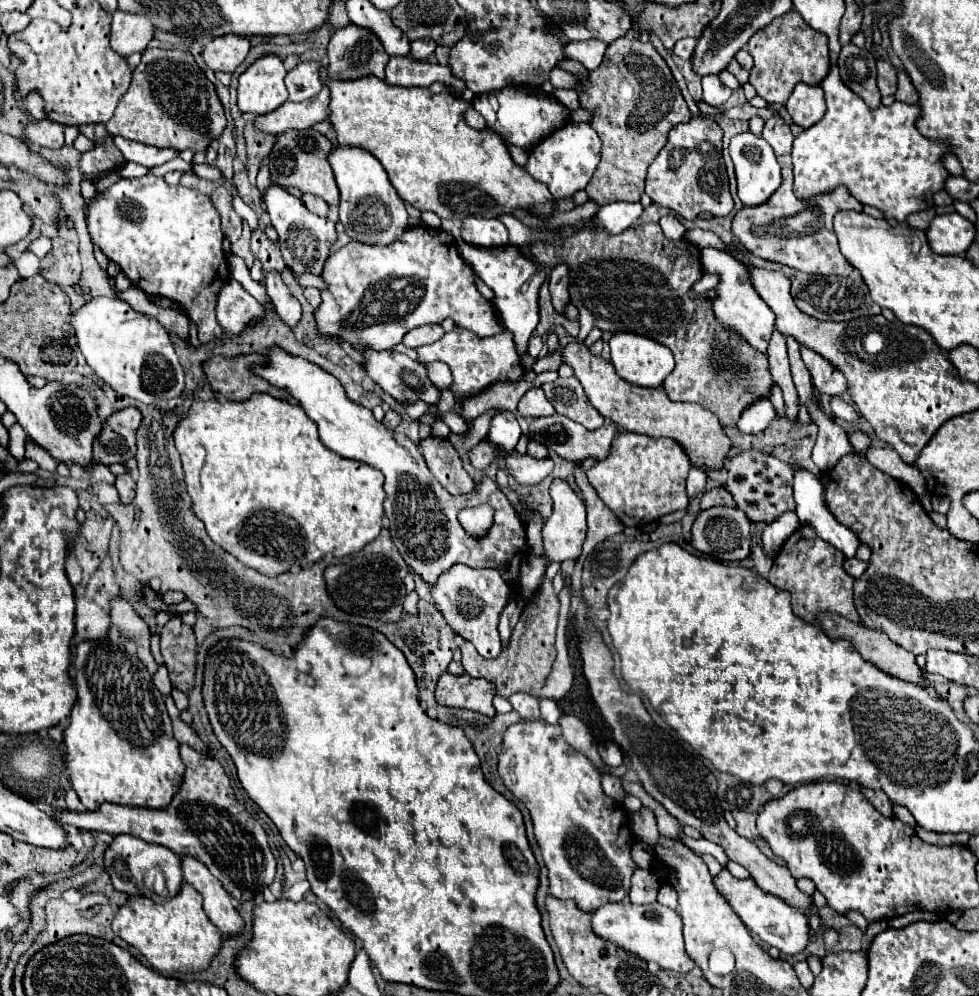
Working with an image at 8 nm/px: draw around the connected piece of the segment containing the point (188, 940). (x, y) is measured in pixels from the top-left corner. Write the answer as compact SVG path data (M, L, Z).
M184 884L180 894L164 904L154 904L150 898L130 898L128 904L116 912L112 930L140 950L156 970L166 974L194 974L196 970L206 970L222 946L222 936L202 910L202 896L190 884Z

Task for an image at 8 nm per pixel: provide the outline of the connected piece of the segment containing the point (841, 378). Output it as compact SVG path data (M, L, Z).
M802 346L802 360L806 364L806 368L810 370L814 388L820 394L826 396L842 396L848 386L846 386L846 376L842 372L838 372L836 366L830 366L830 362L826 362L826 358L820 358L818 352Z

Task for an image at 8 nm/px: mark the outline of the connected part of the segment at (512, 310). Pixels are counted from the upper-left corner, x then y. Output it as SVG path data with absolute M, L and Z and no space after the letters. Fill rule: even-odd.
M458 240L458 252L470 264L470 268L484 280L484 284L494 292L492 306L498 314L498 320L506 330L514 334L518 354L524 354L528 348L528 338L532 336L538 324L538 290L546 280L544 268L538 262L526 258L516 246L500 246L494 250L486 250Z

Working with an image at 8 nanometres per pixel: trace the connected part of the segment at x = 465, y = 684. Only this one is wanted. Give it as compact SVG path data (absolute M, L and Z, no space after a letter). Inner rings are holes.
M450 672L442 674L442 678L438 678L434 696L436 702L446 708L474 710L488 718L496 716L496 710L492 706L492 698L496 696L494 684L484 678L472 678L466 672L460 676L454 676Z

